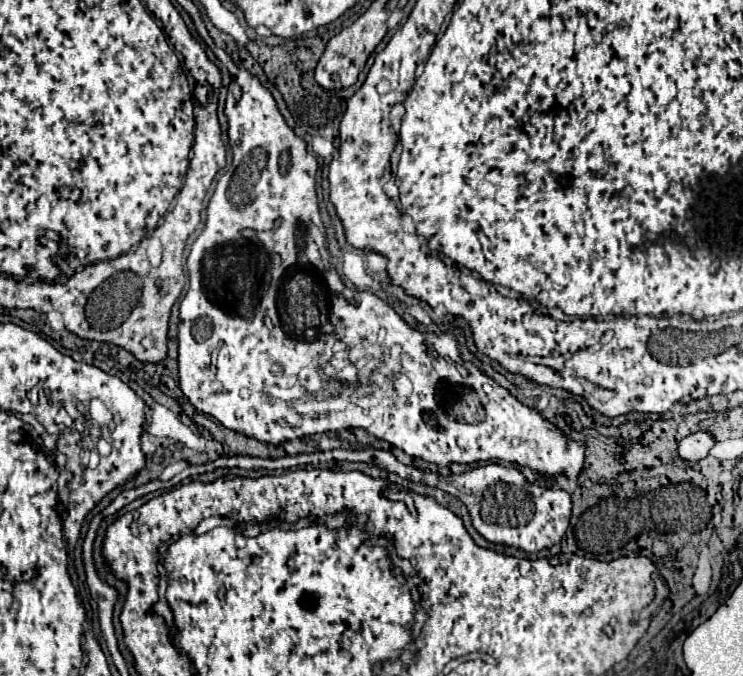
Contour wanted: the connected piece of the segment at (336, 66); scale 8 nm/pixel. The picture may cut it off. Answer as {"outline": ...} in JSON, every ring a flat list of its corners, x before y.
{"outline":[[373,3,359,19,355,19,349,27,345,27,339,35,331,37,317,67,315,67,315,81,323,89,345,89,357,81,357,75,365,67,369,55,377,47,377,43,385,37,387,27,385,21,377,21,377,3]]}

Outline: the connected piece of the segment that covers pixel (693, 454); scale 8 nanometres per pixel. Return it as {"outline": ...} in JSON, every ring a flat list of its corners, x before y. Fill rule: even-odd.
{"outline":[[697,431,697,433,691,433,689,437,685,437,679,443,677,453,685,461,699,461,699,459,704,459,708,456,711,447,713,447,713,433]]}

